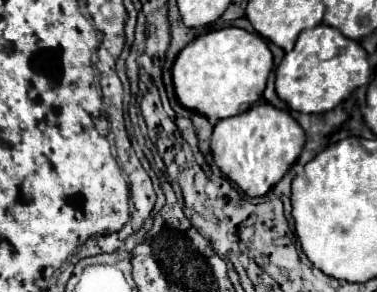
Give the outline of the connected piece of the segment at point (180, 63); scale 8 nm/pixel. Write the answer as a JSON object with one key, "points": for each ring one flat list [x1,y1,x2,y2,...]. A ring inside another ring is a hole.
{"points":[[225,27,193,39,175,59,172,79,181,105,205,115,209,123,215,125,219,119,239,115,257,103,265,91,271,69,273,55,259,35]]}

